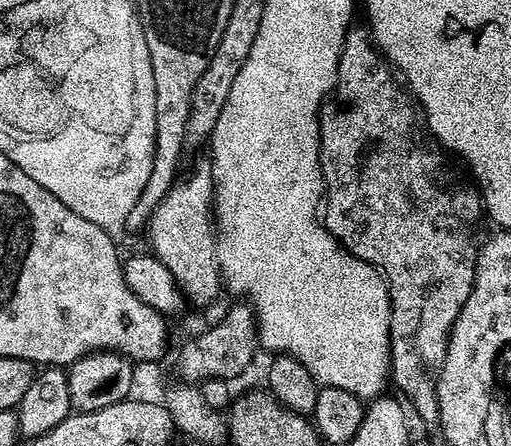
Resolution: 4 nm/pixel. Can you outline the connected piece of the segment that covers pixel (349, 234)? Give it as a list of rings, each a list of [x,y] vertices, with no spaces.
[[[350,26],[345,35],[337,66],[337,86],[319,116],[321,175],[326,185],[323,222],[351,254],[367,261],[385,276],[385,282],[389,284],[389,374],[392,386],[402,391],[400,394],[407,403],[409,398],[408,406],[411,411],[413,406],[414,413],[423,422],[436,424],[439,420],[437,382],[447,357],[449,334],[467,297],[471,297],[475,281],[479,238],[473,232],[473,226],[483,219],[481,192],[460,166],[453,167],[454,160],[436,139],[427,134],[419,122],[419,107],[413,96],[399,82],[385,56],[377,50],[372,34],[364,26],[357,26]]]

